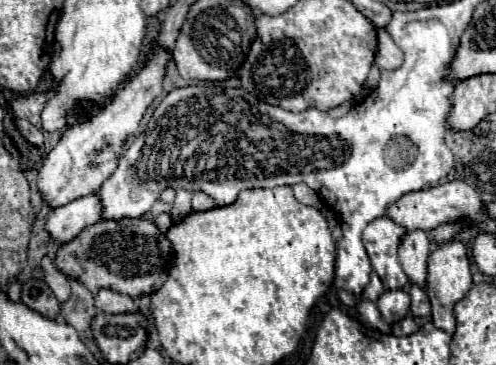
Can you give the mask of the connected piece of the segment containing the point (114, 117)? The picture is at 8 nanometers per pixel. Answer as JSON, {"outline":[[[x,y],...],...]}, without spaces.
{"outline":[[[155,47],[153,55],[149,57],[147,65],[139,71],[137,77],[129,79],[125,87],[121,87],[113,101],[101,109],[93,119],[85,123],[71,125],[51,149],[47,159],[43,161],[43,167],[39,169],[37,185],[39,191],[49,207],[61,207],[69,201],[75,201],[77,197],[85,197],[93,191],[97,191],[103,181],[117,169],[117,161],[123,153],[125,139],[133,135],[139,127],[139,121],[151,101],[163,91],[163,77],[167,71],[167,63],[171,59],[171,53],[163,47]]]}

